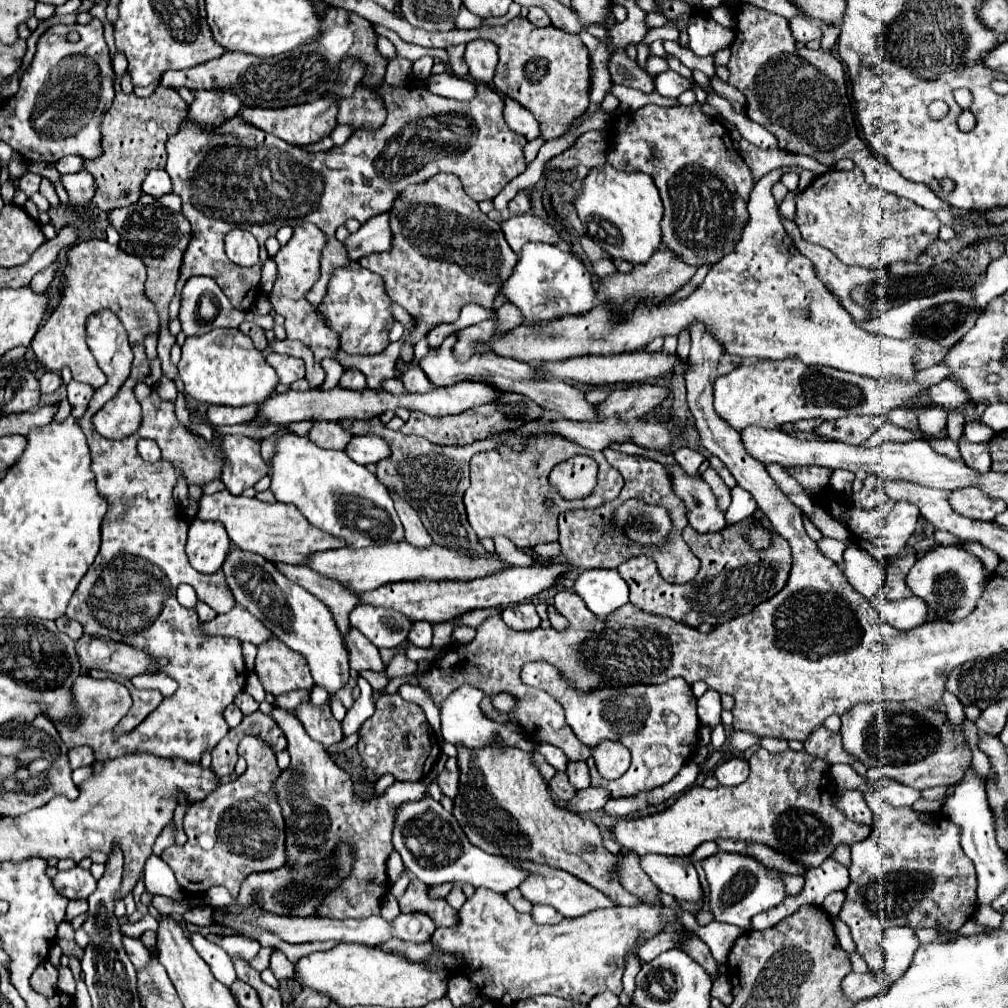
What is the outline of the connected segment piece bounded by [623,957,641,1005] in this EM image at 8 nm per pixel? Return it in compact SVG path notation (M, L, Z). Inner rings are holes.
M631 957L631 961L627 961L627 969L625 969L625 975L623 975L623 991L627 993L627 997L631 999L633 1005L632 995L635 991L635 977L639 973L639 967L641 967L641 961Z

